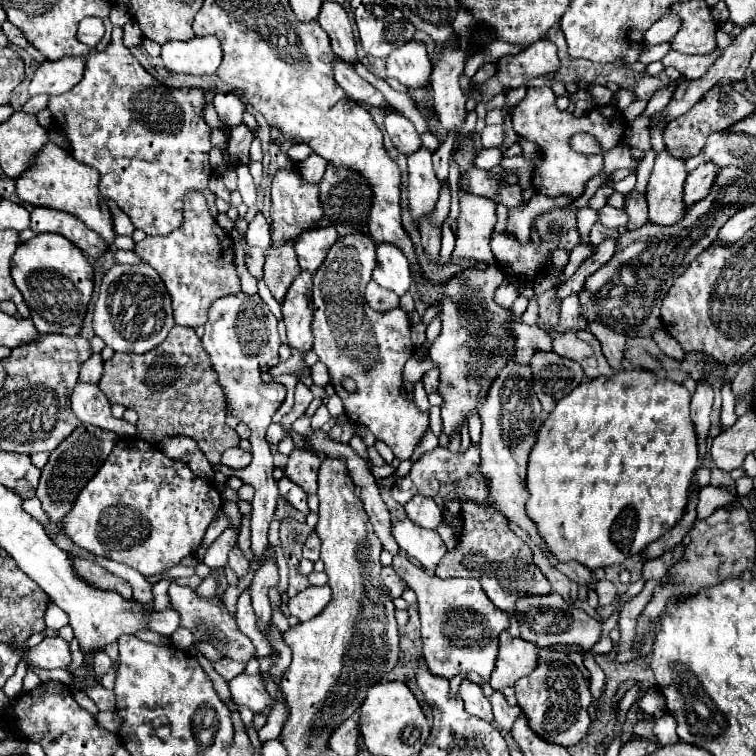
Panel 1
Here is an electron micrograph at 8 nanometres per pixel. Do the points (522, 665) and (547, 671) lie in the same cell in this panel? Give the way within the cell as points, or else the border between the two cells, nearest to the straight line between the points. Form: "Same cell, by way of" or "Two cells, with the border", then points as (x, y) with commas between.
Two cells, with the border (518, 706), (514, 686), (516, 685), (516, 682), (518, 680), (521, 680), (523, 677), (529, 676), (538, 667), (538, 652), (540, 648)

